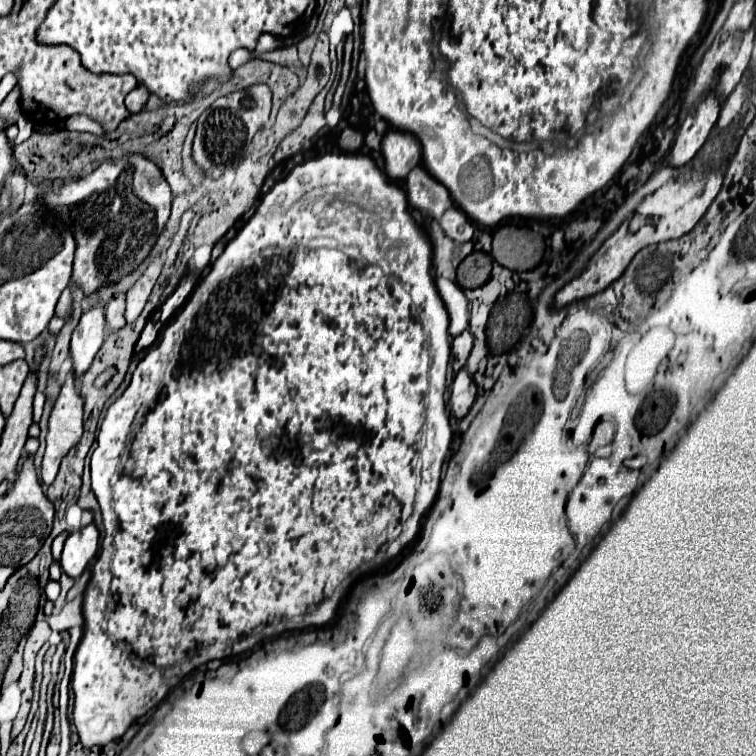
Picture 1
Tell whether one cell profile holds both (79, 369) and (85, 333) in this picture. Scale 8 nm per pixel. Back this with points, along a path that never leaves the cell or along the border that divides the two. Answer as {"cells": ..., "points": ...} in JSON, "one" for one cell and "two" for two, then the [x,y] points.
{"cells":"one","points":[[88,351]]}

